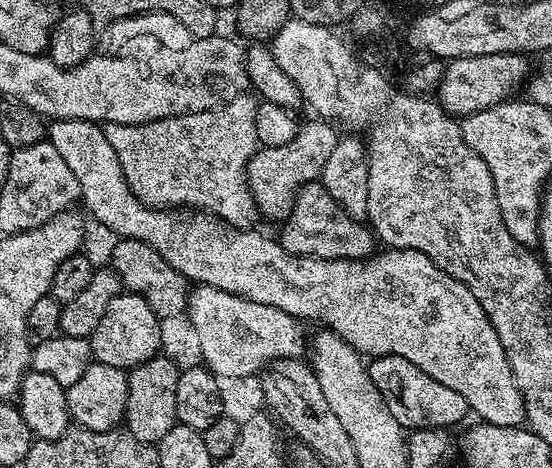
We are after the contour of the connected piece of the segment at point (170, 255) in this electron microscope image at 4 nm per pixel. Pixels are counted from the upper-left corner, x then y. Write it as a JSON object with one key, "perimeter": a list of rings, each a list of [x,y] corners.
{"perimeter":[[[50,120],[48,142],[52,146],[56,146],[60,158],[64,158],[64,162],[68,162],[68,170],[72,170],[72,174],[76,174],[81,203],[83,205],[86,203],[87,209],[85,208],[85,211],[89,213],[92,220],[92,215],[94,215],[95,222],[103,224],[108,231],[115,232],[115,237],[139,240],[148,246],[152,246],[152,250],[156,250],[156,254],[160,254],[160,258],[164,258],[164,262],[168,262],[168,266],[172,266],[172,270],[179,272],[191,285],[212,286],[216,290],[224,290],[228,294],[236,294],[240,298],[248,298],[252,302],[260,302],[264,306],[284,310],[289,316],[302,322],[319,320],[322,326],[335,332],[344,342],[351,344],[363,357],[399,356],[400,358],[408,358],[408,362],[412,362],[412,366],[420,366],[424,370],[424,374],[436,378],[436,382],[444,382],[444,386],[449,386],[452,390],[459,392],[464,398],[464,402],[468,402],[470,412],[473,415],[478,415],[475,417],[479,421],[496,426],[508,426],[509,428],[517,428],[526,424],[526,403],[516,386],[516,378],[512,374],[512,366],[504,354],[504,346],[500,342],[488,314],[484,314],[484,306],[480,306],[480,302],[476,302],[476,294],[472,294],[472,290],[468,290],[468,286],[464,286],[464,282],[452,278],[452,274],[448,274],[440,266],[436,266],[436,262],[432,262],[432,258],[428,258],[428,254],[407,248],[386,248],[382,250],[382,253],[379,251],[377,254],[371,254],[364,260],[321,260],[311,256],[293,256],[288,254],[288,250],[282,248],[277,239],[269,240],[268,237],[254,232],[255,230],[227,227],[221,220],[205,212],[163,210],[161,207],[145,204],[139,196],[135,196],[128,186],[128,182],[124,178],[124,170],[120,166],[120,160],[116,158],[116,150],[112,150],[112,144],[108,142],[106,137],[105,127],[93,120]]]}

